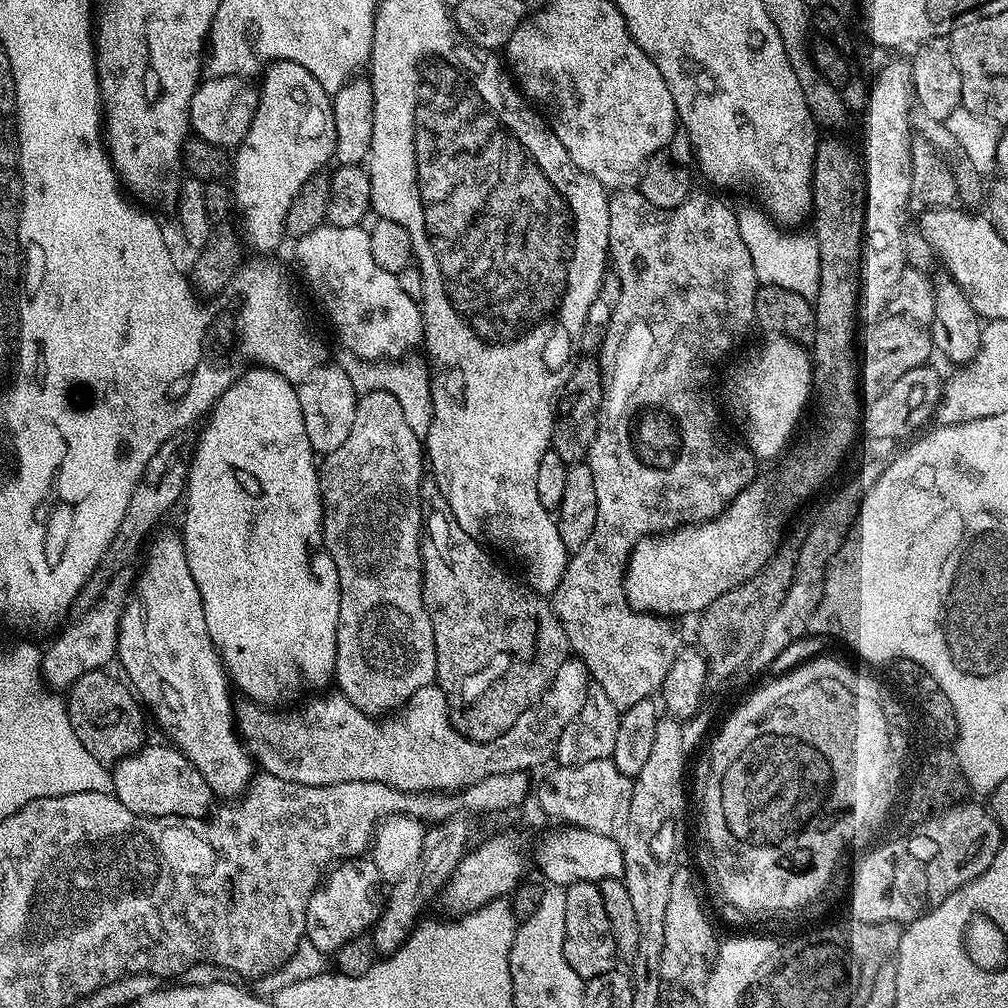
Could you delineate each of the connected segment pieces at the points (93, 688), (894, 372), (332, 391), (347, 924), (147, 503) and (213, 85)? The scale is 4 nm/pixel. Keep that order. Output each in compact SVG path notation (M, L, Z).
M99 670L82 674L67 689L66 703L78 742L82 742L101 764L112 766L145 747L145 713L131 687L123 679L115 680L108 672Z
M891 314L873 324L876 325L864 336L864 349L858 352L858 392L865 401L890 390L906 370L925 367L929 363L928 355L934 352L931 335L919 324L911 324L909 320Z
M325 362L310 378L306 378L296 389L302 410L302 422L306 422L306 438L310 438L313 453L327 454L338 450L346 438L350 438L350 426L354 426L358 393L351 385L346 370L339 364Z
M353 858L339 861L321 879L316 887L316 893L306 906L304 934L307 943L312 943L320 952L335 954L348 940L365 935L380 917L382 907L380 884L382 885L382 880L372 859Z
M182 434L171 436L147 462L146 470L143 471L138 486L134 488L134 493L130 496L130 503L126 508L126 515L119 527L118 534L110 542L109 549L103 554L102 560L98 562L98 566L94 568L94 572L86 580L86 585L82 586L82 590L78 592L78 596L69 608L73 619L82 617L86 614L86 610L92 609L101 600L105 590L122 571L126 570L124 568L131 562L139 546L141 549L145 538L155 529L154 524L175 503L178 504L181 501L187 487L192 453L191 443L186 443L185 438L186 436Z
M213 76L201 82L194 98L188 103L191 131L218 148L232 150L240 145L256 112L258 88L252 82L243 76Z

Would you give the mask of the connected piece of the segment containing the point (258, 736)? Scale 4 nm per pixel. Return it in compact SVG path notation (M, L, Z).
M569 658L564 660L558 670L554 674L552 683L544 689L544 695L536 701L532 707L526 709L514 722L514 726L510 726L510 730L506 730L498 738L494 738L490 742L474 742L473 740L467 740L464 735L452 725L452 721L448 718L448 700L444 697L444 691L439 688L435 683L422 686L415 694L408 699L407 704L403 708L399 709L398 714L393 715L391 718L384 718L379 724L375 715L362 711L360 708L355 708L354 705L345 698L339 690L332 690L329 696L320 696L317 700L309 702L305 708L300 708L297 712L272 712L271 707L261 706L247 698L241 699L235 705L234 715L236 718L236 730L240 733L240 742L244 745L244 751L252 757L253 761L263 771L274 774L274 778L282 778L283 780L289 780L290 782L298 782L302 786L330 786L331 784L337 784L338 782L346 782L347 780L353 780L354 782L382 782L386 786L390 786L394 790L402 790L403 792L419 792L421 794L435 794L438 792L446 792L449 794L459 793L461 790L468 787L469 784L473 784L475 780L481 780L487 776L493 776L494 774L504 774L506 772L522 772L525 770L532 770L535 764L540 764L544 759L551 757L556 751L556 743L558 738L562 738L562 730L566 730L566 726L574 718L574 714L578 714L578 710L582 710L582 706L586 702L588 697L588 685L590 683L590 673L588 668L584 664L583 660L579 658Z

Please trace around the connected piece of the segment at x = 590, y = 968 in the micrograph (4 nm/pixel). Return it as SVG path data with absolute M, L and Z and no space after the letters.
M583 880L564 888L566 894L566 938L564 953L570 970L578 974L585 982L593 980L598 974L613 971L618 957L614 938L610 930L610 918L606 918L606 906L602 906L602 894L599 883Z

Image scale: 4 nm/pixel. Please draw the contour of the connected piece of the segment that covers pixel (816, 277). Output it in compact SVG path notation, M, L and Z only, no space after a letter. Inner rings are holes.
M763 207L739 209L736 212L738 234L750 250L750 262L754 262L754 274L761 285L769 284L789 288L796 294L815 299L820 285L820 256L816 254L817 240L813 233L804 230L785 230L777 224Z

